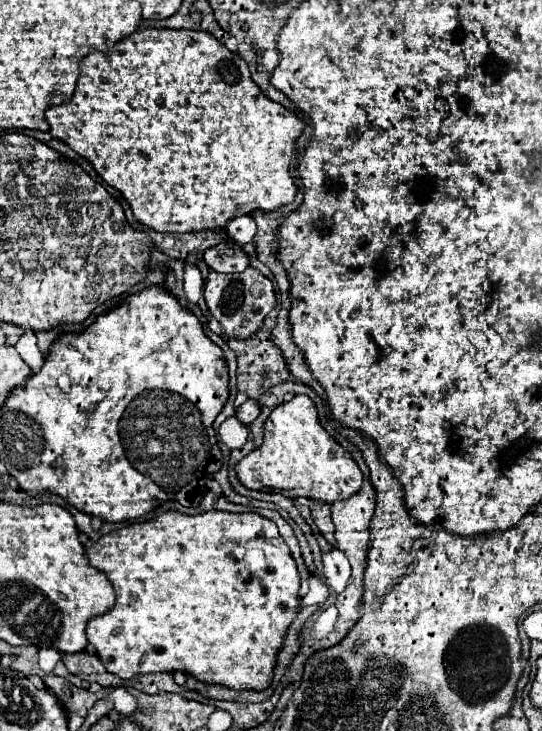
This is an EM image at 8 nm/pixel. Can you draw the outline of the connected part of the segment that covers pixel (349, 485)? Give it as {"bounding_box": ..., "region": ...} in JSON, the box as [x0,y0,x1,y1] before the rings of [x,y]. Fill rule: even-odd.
{"bounding_box":[235,395,363,505],"region":[[[295,395],[289,403],[275,407],[265,421],[263,445],[243,457],[235,471],[247,489],[273,491],[289,499],[307,497],[329,505],[349,499],[361,489],[363,483],[361,469],[351,455],[321,427],[317,409],[307,395]]]}

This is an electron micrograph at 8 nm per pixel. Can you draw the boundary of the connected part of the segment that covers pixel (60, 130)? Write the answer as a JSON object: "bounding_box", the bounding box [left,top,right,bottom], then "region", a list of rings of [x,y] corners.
{"bounding_box":[45,29,305,233],"region":[[[143,29],[115,43],[109,49],[109,53],[91,51],[85,59],[81,59],[79,69],[81,75],[77,79],[77,87],[71,101],[57,107],[49,107],[45,113],[45,119],[51,127],[49,133],[55,139],[67,143],[77,155],[85,157],[93,165],[97,175],[127,199],[139,223],[161,233],[195,233],[195,231],[209,231],[209,229],[215,231],[215,229],[225,229],[227,223],[239,215],[251,215],[253,211],[269,213],[287,203],[293,203],[297,187],[293,183],[289,167],[295,157],[297,139],[303,133],[305,123],[293,111],[267,99],[261,93],[261,89],[253,83],[247,63],[237,53],[231,53],[213,35],[205,31],[183,31],[183,29]]]}

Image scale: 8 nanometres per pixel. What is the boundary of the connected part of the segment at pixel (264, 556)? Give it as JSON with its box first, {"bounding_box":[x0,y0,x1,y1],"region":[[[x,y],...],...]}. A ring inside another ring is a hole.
{"bounding_box":[87,511,301,691],"region":[[[167,511],[167,513],[159,515],[157,519],[145,521],[145,523],[131,523],[123,529],[107,533],[93,547],[87,549],[87,557],[89,557],[89,563],[97,571],[107,575],[107,579],[111,581],[111,585],[117,591],[115,607],[101,617],[93,617],[87,625],[87,639],[91,645],[95,645],[97,655],[109,673],[113,673],[121,679],[131,679],[133,675],[147,675],[147,673],[159,673],[159,671],[165,671],[165,673],[183,671],[185,675],[191,675],[197,681],[203,681],[209,685],[223,685],[223,687],[237,689],[237,691],[245,691],[245,689],[263,691],[271,685],[277,653],[283,647],[283,639],[287,635],[289,625],[293,623],[293,619],[297,617],[297,613],[301,609],[301,597],[299,597],[301,579],[297,573],[297,565],[295,565],[295,559],[289,555],[289,547],[281,539],[277,525],[273,521],[269,521],[257,513],[209,511],[209,513],[201,513],[201,515],[183,515],[179,511]]]}

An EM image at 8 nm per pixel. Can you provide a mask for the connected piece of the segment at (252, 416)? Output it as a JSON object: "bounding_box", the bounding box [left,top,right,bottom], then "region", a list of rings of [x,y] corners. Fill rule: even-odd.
{"bounding_box":[235,399,261,425],"region":[[[247,399],[239,409],[237,409],[237,413],[235,413],[235,417],[241,421],[241,423],[245,423],[245,425],[251,425],[255,419],[257,419],[257,415],[259,415],[259,411],[261,411],[261,405],[257,403],[257,401],[251,401],[251,399]]]}

